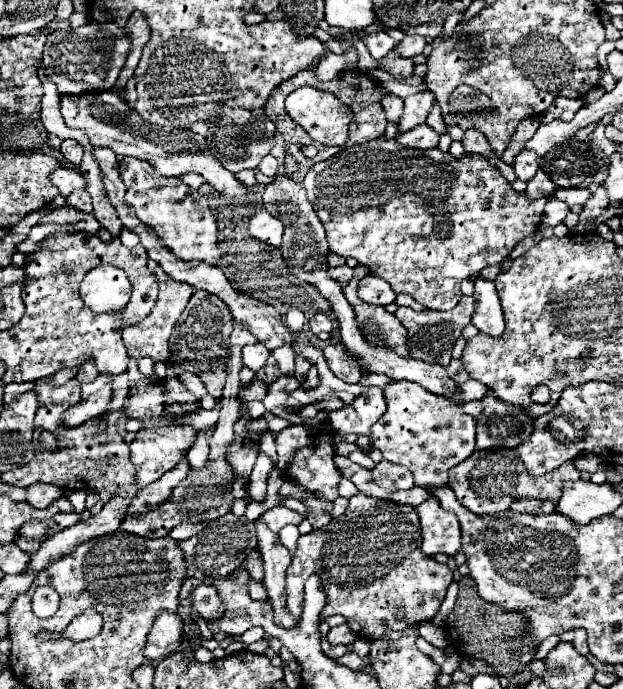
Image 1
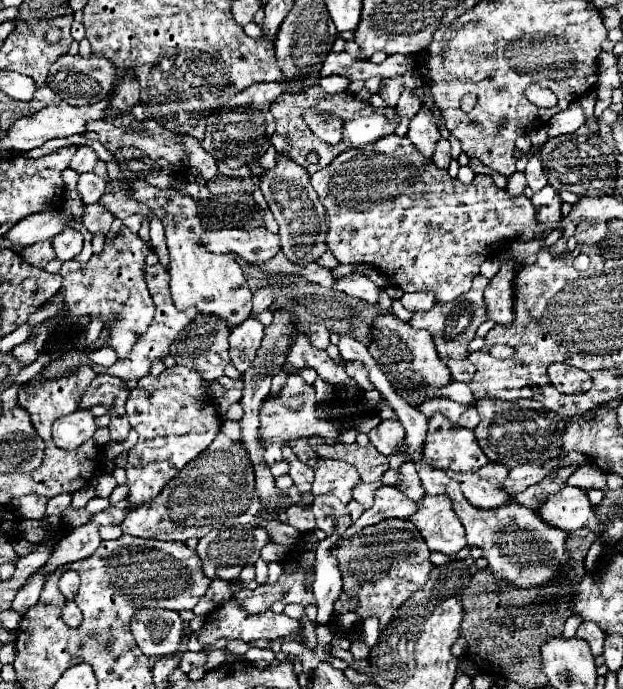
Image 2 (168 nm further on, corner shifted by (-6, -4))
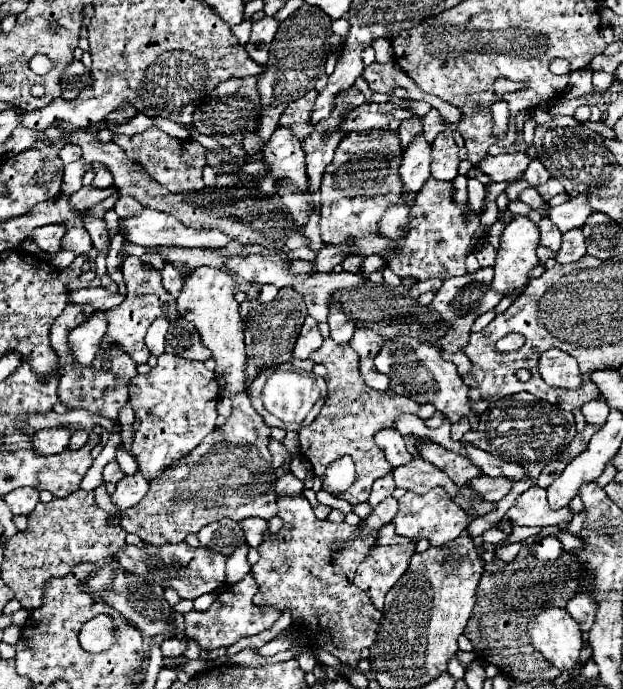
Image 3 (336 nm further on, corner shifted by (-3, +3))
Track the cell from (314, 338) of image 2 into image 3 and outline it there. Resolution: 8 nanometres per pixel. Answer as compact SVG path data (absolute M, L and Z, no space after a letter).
M307 315L303 327L301 327L301 333L299 333L299 339L295 343L295 349L293 349L293 357L297 359L307 359L309 353L313 353L315 349L319 349L323 343L323 337L319 333L319 325L313 317Z

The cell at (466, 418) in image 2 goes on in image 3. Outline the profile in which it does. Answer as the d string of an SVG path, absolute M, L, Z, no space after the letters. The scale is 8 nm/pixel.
M459 419L457 423L453 423L451 425L451 437L455 439L455 441L461 441L461 437L467 433L471 429L471 423L469 423L469 419Z

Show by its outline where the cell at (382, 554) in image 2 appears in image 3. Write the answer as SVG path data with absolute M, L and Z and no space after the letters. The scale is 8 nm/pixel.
M385 523L379 529L379 537L377 537L377 545L373 545L373 549L369 551L369 555L361 561L357 575L355 575L355 585L359 585L359 589L363 589L369 599L375 603L375 607L381 611L383 609L383 599L387 595L387 591L403 577L403 573L409 569L409 561L415 553L415 541L409 537L401 537L395 533L395 525L393 523Z

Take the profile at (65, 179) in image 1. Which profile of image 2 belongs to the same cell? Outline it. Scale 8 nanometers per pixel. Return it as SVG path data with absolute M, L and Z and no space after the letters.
M86 172L86 174L80 174L80 180L78 180L78 192L84 200L84 204L94 204L100 200L100 196L104 194L104 186L106 186L106 180L96 176L94 172Z

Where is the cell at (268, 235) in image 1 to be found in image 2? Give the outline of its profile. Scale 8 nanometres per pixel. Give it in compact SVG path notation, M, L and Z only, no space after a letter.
M224 228L216 232L204 232L198 244L202 244L208 252L232 254L250 264L258 264L270 260L280 250L280 236L268 232L266 228Z

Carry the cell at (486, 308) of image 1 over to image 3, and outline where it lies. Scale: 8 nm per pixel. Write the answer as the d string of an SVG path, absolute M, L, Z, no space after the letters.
M513 217L501 235L501 247L495 261L495 277L491 287L509 297L529 281L529 271L539 263L537 249L539 229L527 217Z

